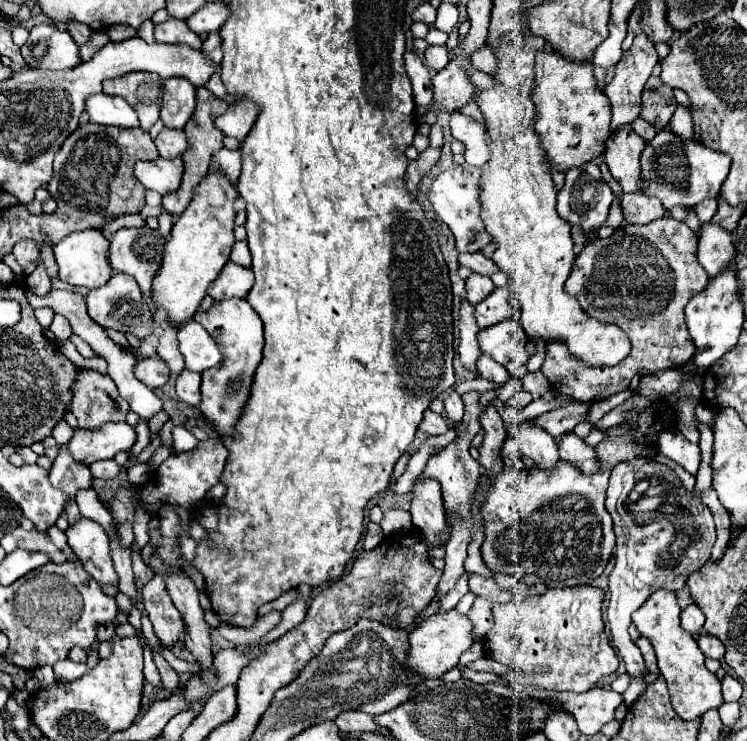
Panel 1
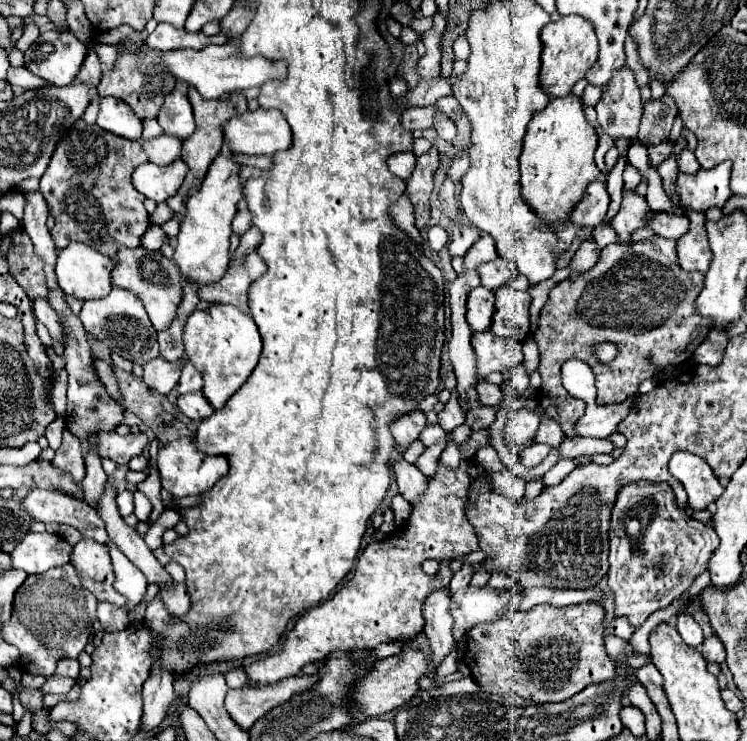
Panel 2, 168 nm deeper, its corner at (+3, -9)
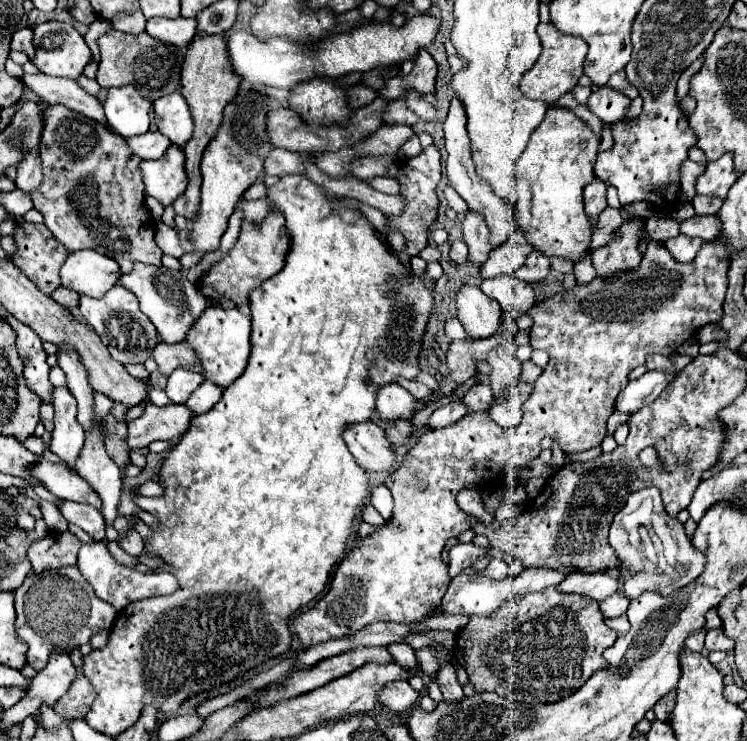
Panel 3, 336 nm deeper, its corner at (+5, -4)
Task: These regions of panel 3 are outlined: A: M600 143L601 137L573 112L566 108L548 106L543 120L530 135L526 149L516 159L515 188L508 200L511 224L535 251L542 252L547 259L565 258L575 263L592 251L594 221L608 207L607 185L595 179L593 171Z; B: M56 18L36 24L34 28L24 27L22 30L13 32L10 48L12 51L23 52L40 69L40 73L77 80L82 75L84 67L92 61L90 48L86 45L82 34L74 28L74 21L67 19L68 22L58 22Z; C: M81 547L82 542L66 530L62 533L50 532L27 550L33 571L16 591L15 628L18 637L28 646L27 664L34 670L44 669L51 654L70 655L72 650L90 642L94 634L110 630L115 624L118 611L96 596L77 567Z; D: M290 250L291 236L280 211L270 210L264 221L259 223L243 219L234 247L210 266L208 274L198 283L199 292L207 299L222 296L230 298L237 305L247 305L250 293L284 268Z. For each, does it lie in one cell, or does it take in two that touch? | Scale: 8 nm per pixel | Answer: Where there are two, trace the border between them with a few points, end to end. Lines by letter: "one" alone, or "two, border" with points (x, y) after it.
A: two, border (595, 179), (592, 179), (582, 190), (584, 211), (593, 222)
B: two, border (33, 28), (32, 45), (36, 50), (32, 59)
C: two, border (76, 566), (68, 565), (50, 568), (41, 572), (32, 571)
D: one

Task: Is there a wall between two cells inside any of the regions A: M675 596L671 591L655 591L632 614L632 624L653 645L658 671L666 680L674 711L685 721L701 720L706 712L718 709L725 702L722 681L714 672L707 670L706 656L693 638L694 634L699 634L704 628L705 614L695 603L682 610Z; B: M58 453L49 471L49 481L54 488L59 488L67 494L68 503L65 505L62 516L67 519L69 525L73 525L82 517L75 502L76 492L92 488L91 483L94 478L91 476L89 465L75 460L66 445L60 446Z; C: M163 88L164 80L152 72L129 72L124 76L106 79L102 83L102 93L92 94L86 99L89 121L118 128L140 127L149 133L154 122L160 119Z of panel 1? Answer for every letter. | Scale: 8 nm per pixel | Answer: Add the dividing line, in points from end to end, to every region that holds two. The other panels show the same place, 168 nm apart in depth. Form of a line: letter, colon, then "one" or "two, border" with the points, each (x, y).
A: two, border (682, 610), (679, 614), (680, 625), (692, 635)
B: one
C: two, border (102, 93), (120, 95), (136, 114), (140, 126)

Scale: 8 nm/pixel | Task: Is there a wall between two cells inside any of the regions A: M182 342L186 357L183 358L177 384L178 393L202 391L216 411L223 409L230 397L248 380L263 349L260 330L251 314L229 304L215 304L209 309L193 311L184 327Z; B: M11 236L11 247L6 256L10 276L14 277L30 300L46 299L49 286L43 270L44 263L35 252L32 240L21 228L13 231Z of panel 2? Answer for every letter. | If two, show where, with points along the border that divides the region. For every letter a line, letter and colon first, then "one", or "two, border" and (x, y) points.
A: two, border (186, 357), (201, 375), (201, 390)
B: one

